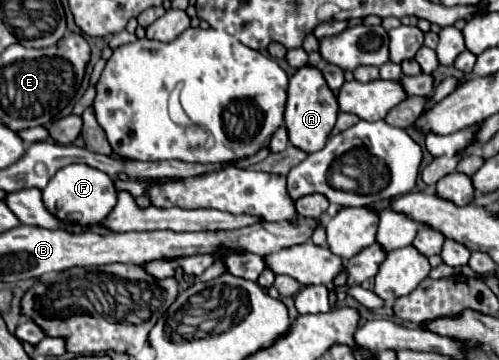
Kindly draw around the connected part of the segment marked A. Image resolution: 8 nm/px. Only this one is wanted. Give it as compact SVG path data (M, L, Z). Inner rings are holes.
M311 66L299 68L297 74L293 78L289 78L289 100L287 100L287 108L285 108L285 128L289 134L289 142L295 148L299 148L307 154L321 150L335 126L337 112L339 112L339 104L335 102L333 92L329 90L327 82L323 82L323 74L319 74L317 68L311 68Z

